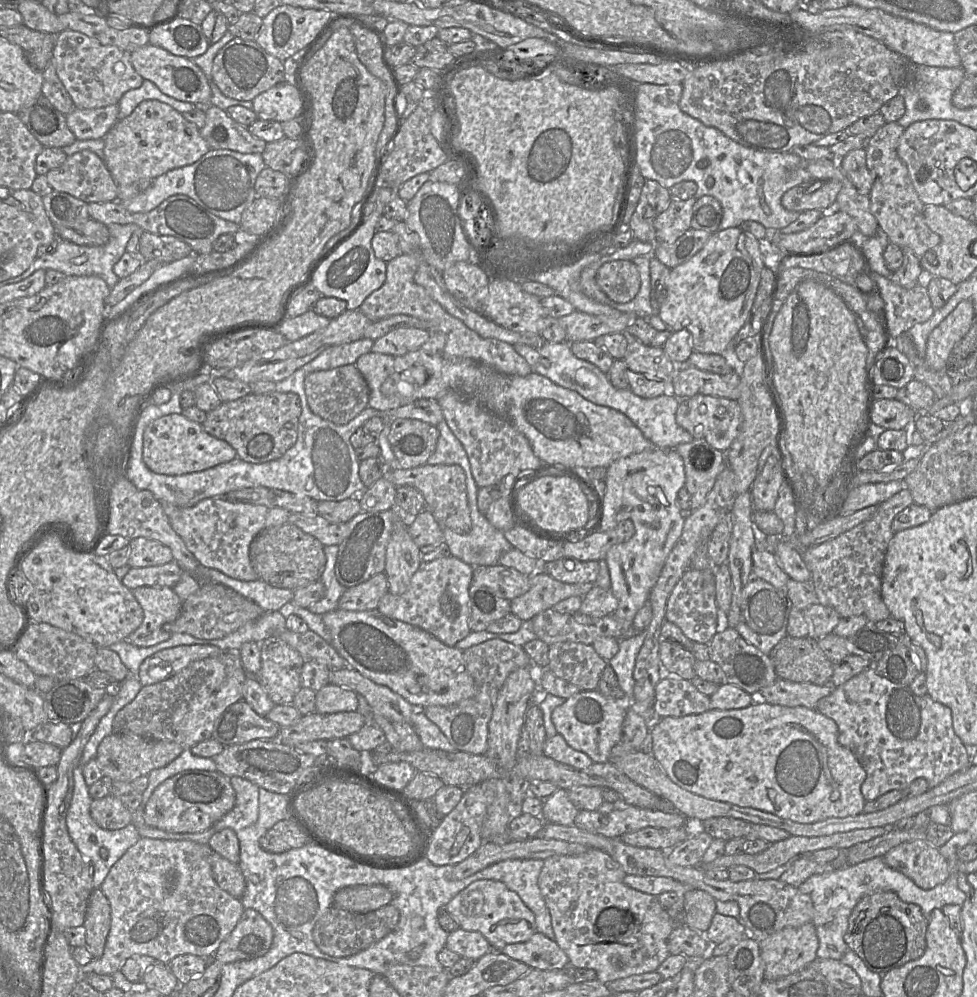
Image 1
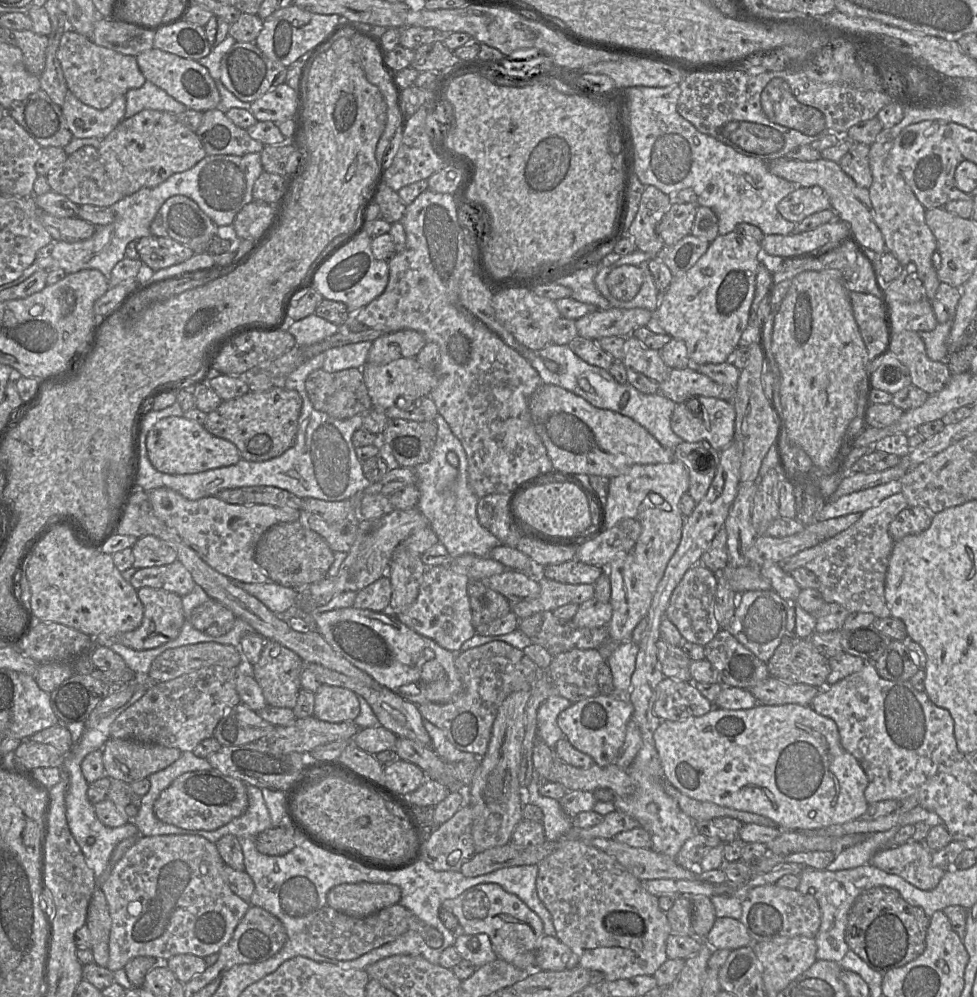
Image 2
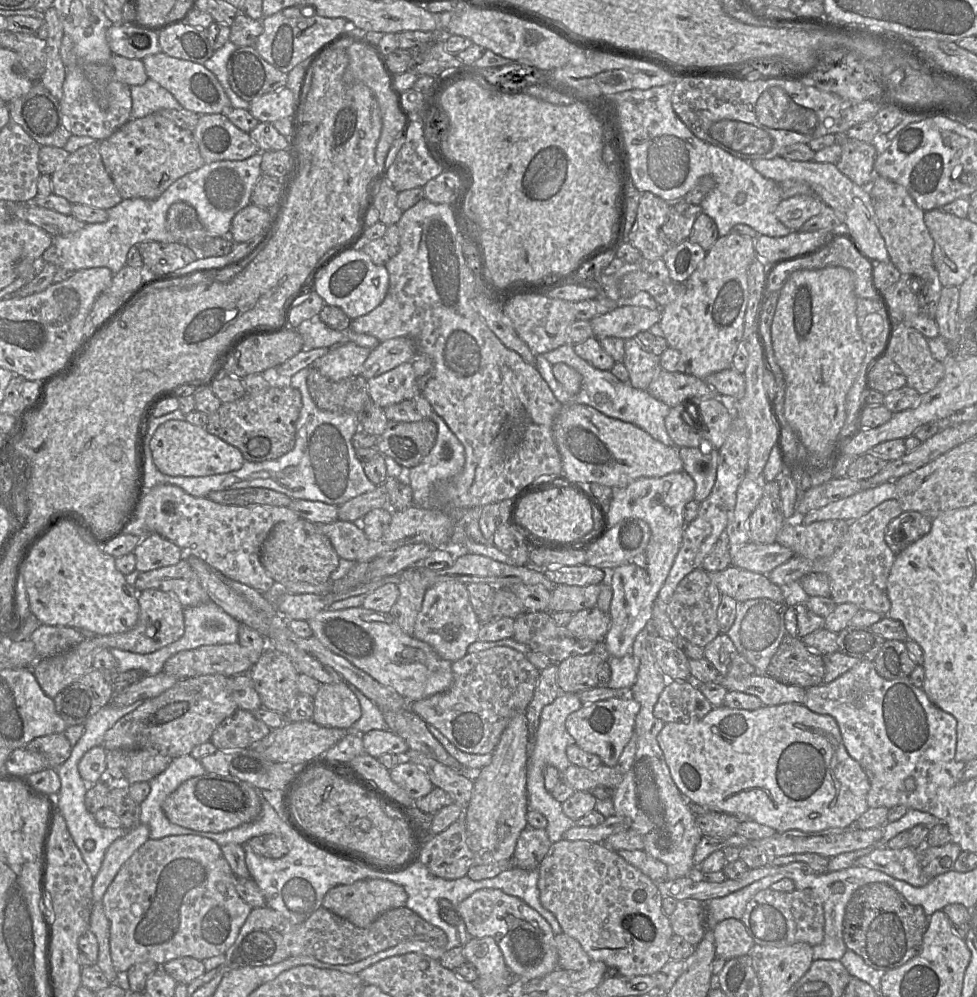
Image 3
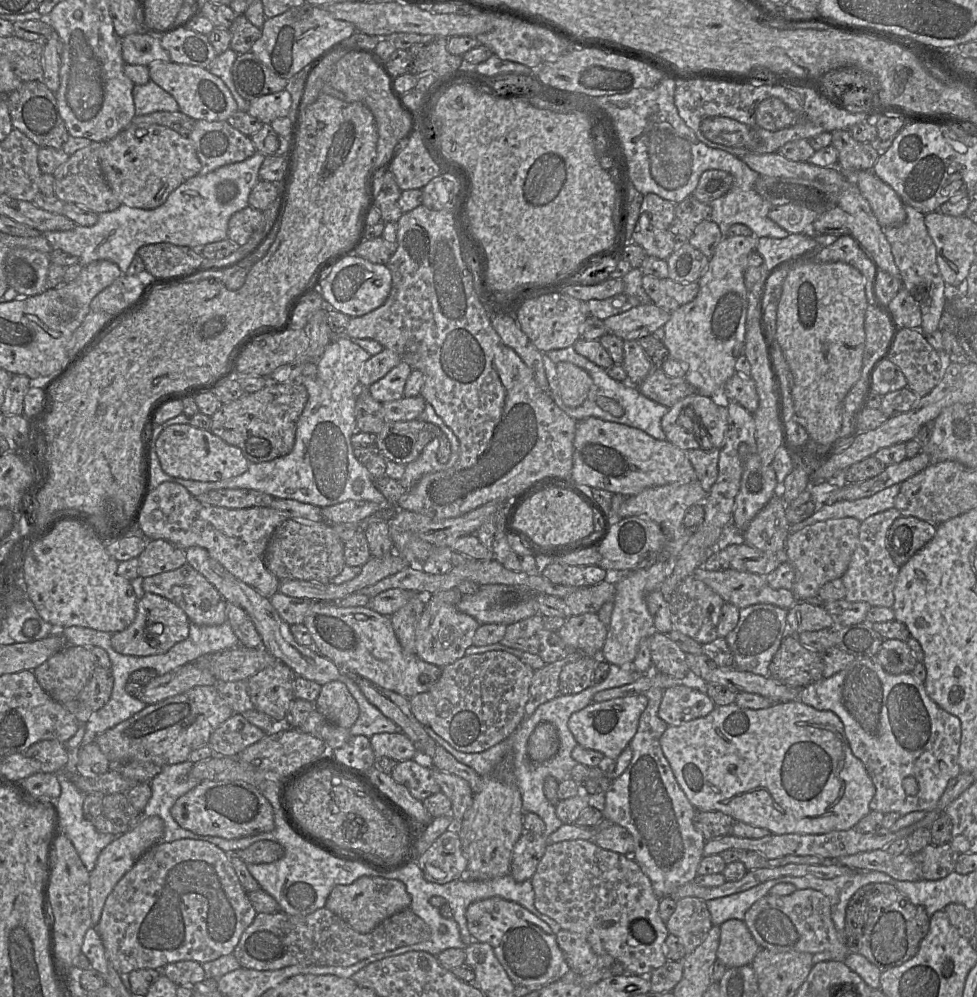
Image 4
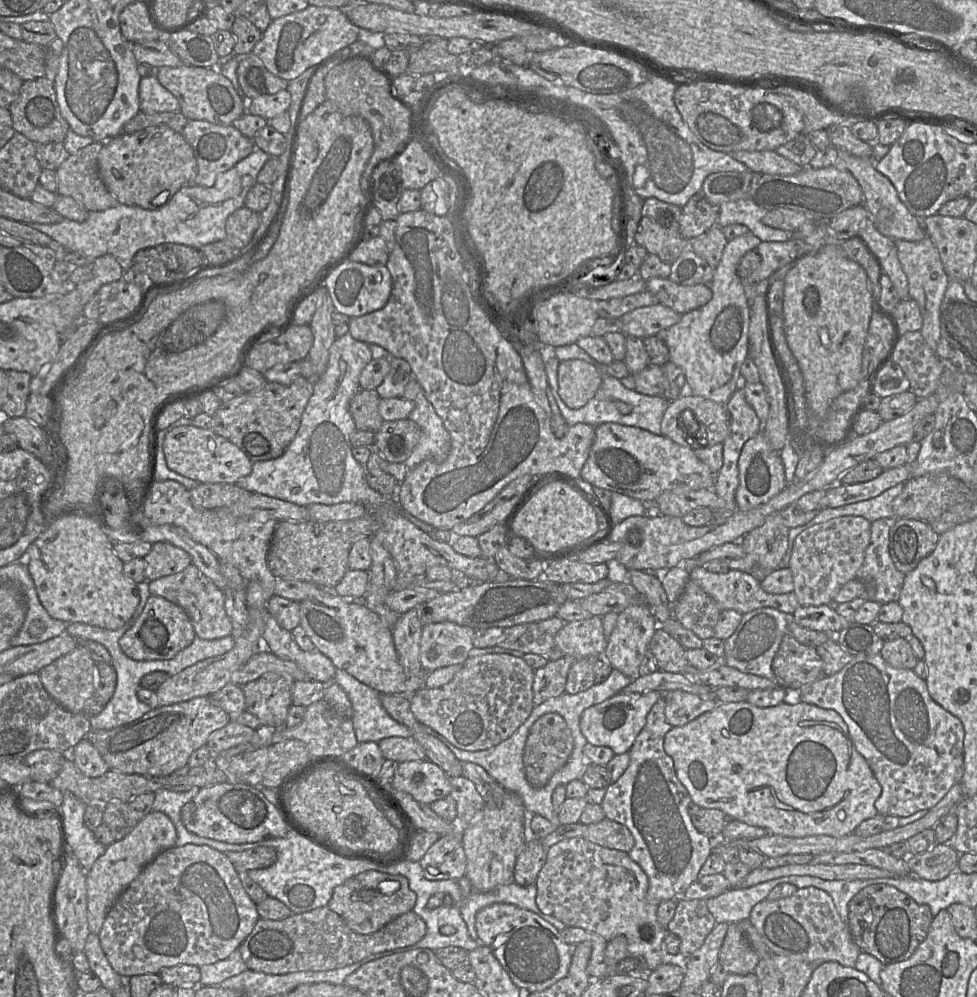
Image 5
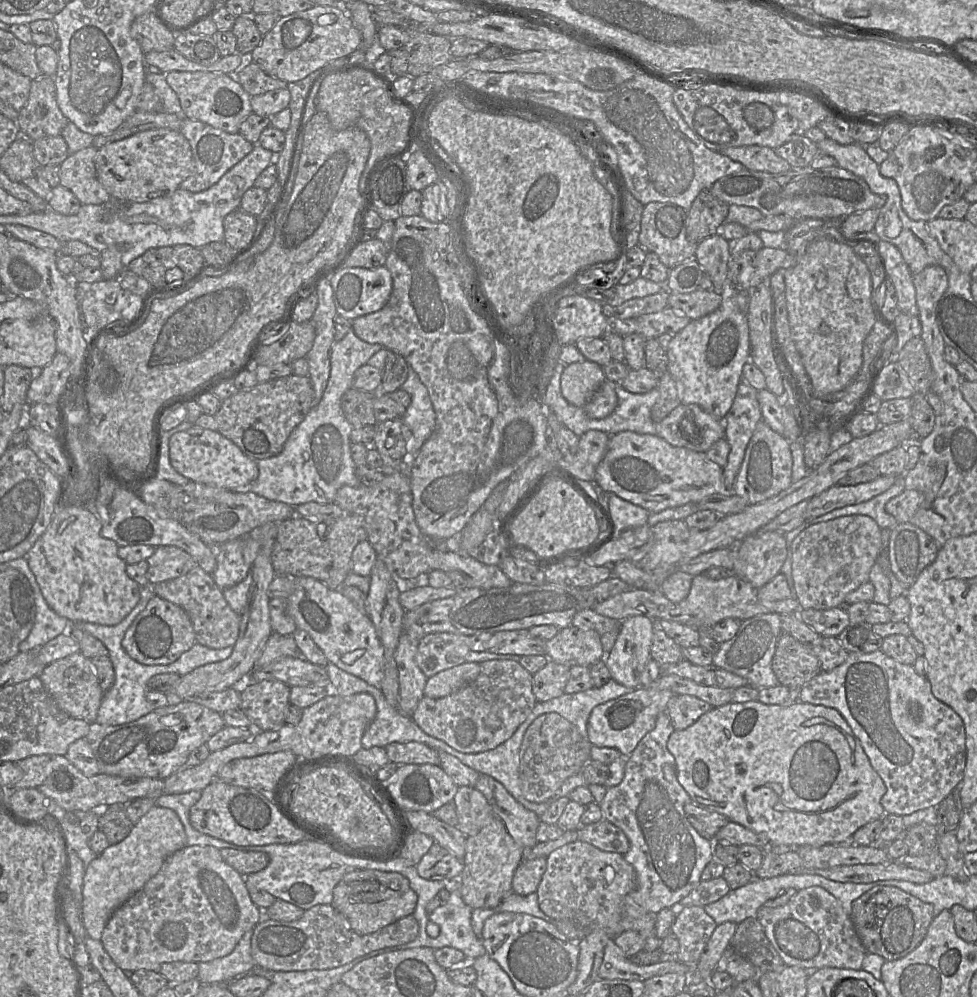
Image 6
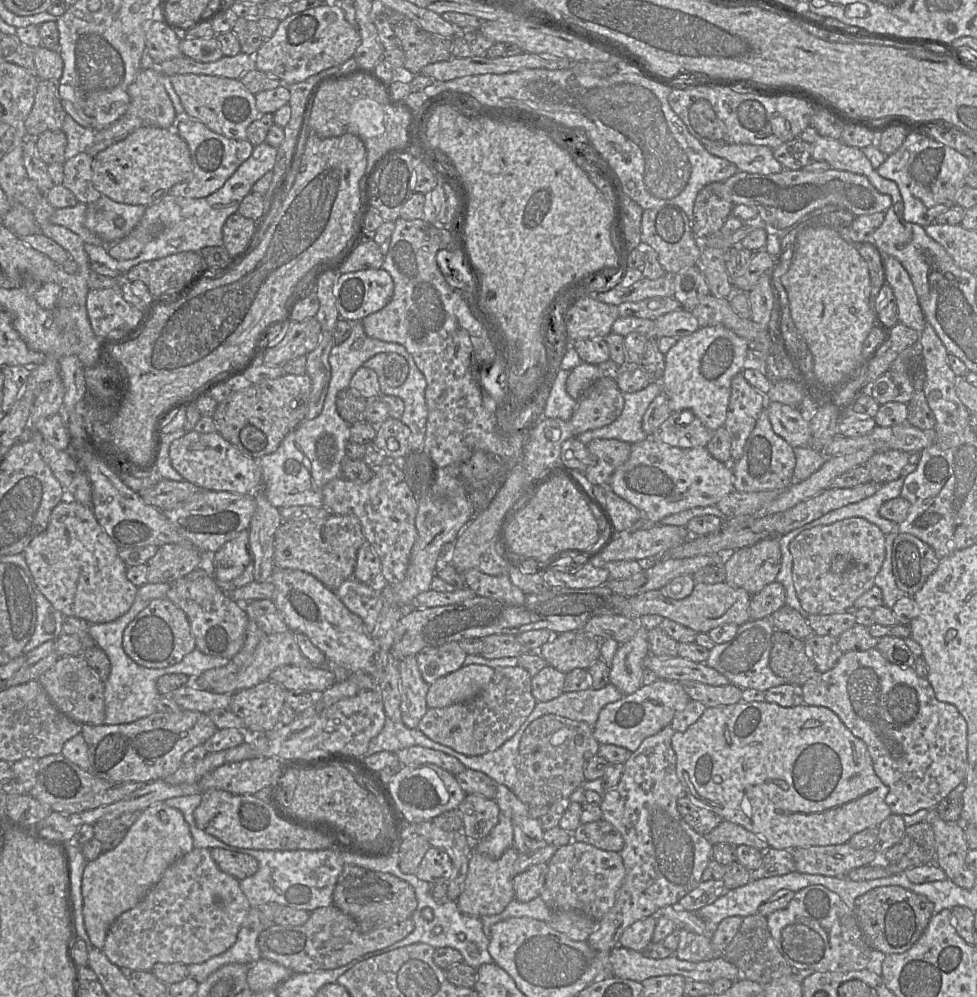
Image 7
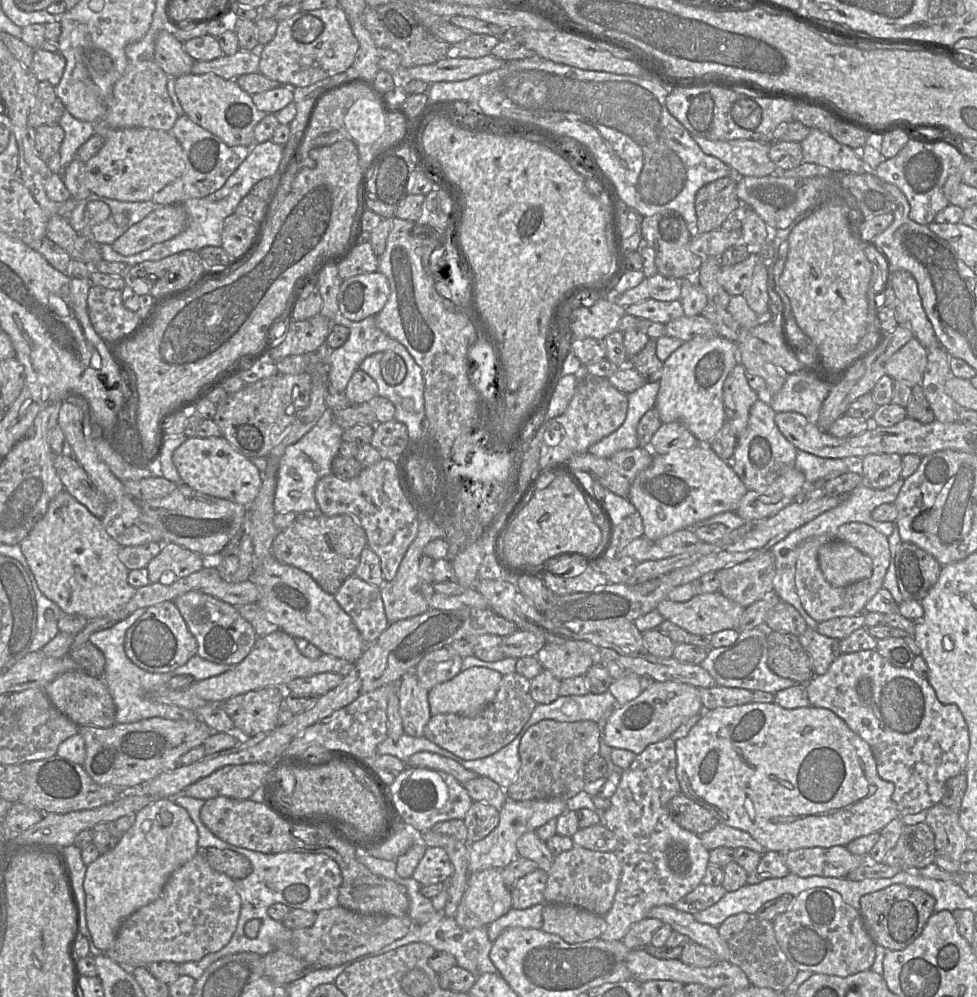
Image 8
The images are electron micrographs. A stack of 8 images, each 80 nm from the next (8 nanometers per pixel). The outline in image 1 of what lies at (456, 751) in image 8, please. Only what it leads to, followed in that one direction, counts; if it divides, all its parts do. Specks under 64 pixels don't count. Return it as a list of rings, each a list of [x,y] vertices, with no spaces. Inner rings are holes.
[[[490,639],[463,651],[463,658],[469,674],[474,679],[476,694],[450,706],[428,706],[422,709],[426,717],[445,735],[457,750],[474,755],[486,755],[488,748],[489,722],[498,693],[506,678],[513,671],[532,665],[523,647],[501,639]]]

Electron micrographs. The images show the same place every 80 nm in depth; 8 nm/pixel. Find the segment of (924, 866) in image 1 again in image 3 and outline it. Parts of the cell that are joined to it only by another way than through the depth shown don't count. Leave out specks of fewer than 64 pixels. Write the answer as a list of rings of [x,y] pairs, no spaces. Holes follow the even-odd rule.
[[[910,846],[901,849],[877,848],[870,854],[858,858],[853,866],[881,871],[914,887],[923,887],[932,879],[922,870],[919,850]]]

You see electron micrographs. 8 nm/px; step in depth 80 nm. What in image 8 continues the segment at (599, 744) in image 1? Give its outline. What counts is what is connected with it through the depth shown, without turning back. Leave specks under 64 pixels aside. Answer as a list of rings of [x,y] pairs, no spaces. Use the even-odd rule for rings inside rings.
[[[655,681],[635,699],[616,705],[602,732],[602,740],[612,749],[626,749],[638,755],[648,745],[670,737],[683,722],[703,711],[697,687],[682,682]]]

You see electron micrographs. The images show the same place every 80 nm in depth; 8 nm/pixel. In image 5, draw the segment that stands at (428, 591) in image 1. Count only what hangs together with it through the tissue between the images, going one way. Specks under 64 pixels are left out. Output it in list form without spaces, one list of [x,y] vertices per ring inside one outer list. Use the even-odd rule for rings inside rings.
[[[453,622],[423,625],[419,660],[424,672],[462,665],[473,648],[475,630]]]

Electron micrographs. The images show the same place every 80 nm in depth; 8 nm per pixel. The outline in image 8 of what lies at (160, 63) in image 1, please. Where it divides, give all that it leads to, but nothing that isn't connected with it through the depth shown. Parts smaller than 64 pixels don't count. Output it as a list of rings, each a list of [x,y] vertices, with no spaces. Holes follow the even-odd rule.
[[[213,73],[186,74],[174,78],[175,93],[193,122],[219,137],[228,146],[255,144],[254,128],[267,115],[254,104],[252,96],[240,88],[236,80],[226,80]]]

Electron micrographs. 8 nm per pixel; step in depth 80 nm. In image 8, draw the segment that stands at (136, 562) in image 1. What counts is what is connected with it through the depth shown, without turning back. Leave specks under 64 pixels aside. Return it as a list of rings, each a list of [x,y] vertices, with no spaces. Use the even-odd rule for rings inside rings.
[[[163,543],[159,554],[146,566],[152,584],[159,583],[165,574],[172,573],[178,580],[203,567],[203,556],[174,543]]]

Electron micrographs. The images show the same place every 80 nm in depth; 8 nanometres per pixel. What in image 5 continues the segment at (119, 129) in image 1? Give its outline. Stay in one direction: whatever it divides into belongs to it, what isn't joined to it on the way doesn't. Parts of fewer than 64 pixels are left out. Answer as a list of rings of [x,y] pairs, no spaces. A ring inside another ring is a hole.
[[[147,127],[103,142],[98,154],[99,175],[118,203],[147,210],[167,204],[183,186],[192,184],[196,175],[193,149],[181,133],[167,127]]]

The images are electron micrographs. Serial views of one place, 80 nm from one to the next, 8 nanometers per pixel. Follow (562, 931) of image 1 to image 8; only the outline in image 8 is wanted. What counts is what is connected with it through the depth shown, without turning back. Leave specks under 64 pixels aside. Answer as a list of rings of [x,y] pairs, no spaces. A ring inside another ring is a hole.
[[[575,845],[571,850],[554,856],[544,891],[544,904],[573,905],[597,915],[604,916],[610,910],[614,902],[620,875],[621,864],[614,852],[599,852]]]

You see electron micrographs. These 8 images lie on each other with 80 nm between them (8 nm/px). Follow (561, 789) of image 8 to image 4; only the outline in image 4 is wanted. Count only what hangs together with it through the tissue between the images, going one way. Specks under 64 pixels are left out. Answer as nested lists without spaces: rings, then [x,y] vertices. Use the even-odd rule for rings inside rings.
[[[550,722],[540,723],[532,732],[528,741],[528,756],[534,763],[542,763],[553,758],[559,750],[559,737]]]

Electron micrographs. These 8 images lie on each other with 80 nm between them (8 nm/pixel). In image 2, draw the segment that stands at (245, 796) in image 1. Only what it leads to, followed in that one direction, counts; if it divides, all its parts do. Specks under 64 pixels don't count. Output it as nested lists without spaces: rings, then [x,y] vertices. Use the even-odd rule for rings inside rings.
[[[246,785],[246,791],[248,807],[244,814],[216,830],[188,830],[186,835],[200,836],[216,844],[221,837],[227,834],[232,834],[236,837],[257,836],[271,828],[269,811],[263,799],[261,789],[253,785]]]

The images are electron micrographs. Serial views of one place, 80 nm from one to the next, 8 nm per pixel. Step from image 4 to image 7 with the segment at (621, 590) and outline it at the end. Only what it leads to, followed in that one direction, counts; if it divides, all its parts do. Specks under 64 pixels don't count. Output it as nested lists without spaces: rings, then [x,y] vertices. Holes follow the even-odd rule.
[[[638,623],[635,635],[619,645],[610,668],[609,681],[624,696],[635,693],[643,686],[643,662],[649,654],[648,631]]]

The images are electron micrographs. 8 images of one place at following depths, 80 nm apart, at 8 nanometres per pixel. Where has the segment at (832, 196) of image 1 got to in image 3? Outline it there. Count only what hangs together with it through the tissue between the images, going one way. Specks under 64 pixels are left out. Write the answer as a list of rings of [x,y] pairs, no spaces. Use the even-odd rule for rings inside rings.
[[[796,195],[782,200],[774,214],[792,231],[800,231],[801,226],[811,217],[818,215],[827,205],[819,196]]]

